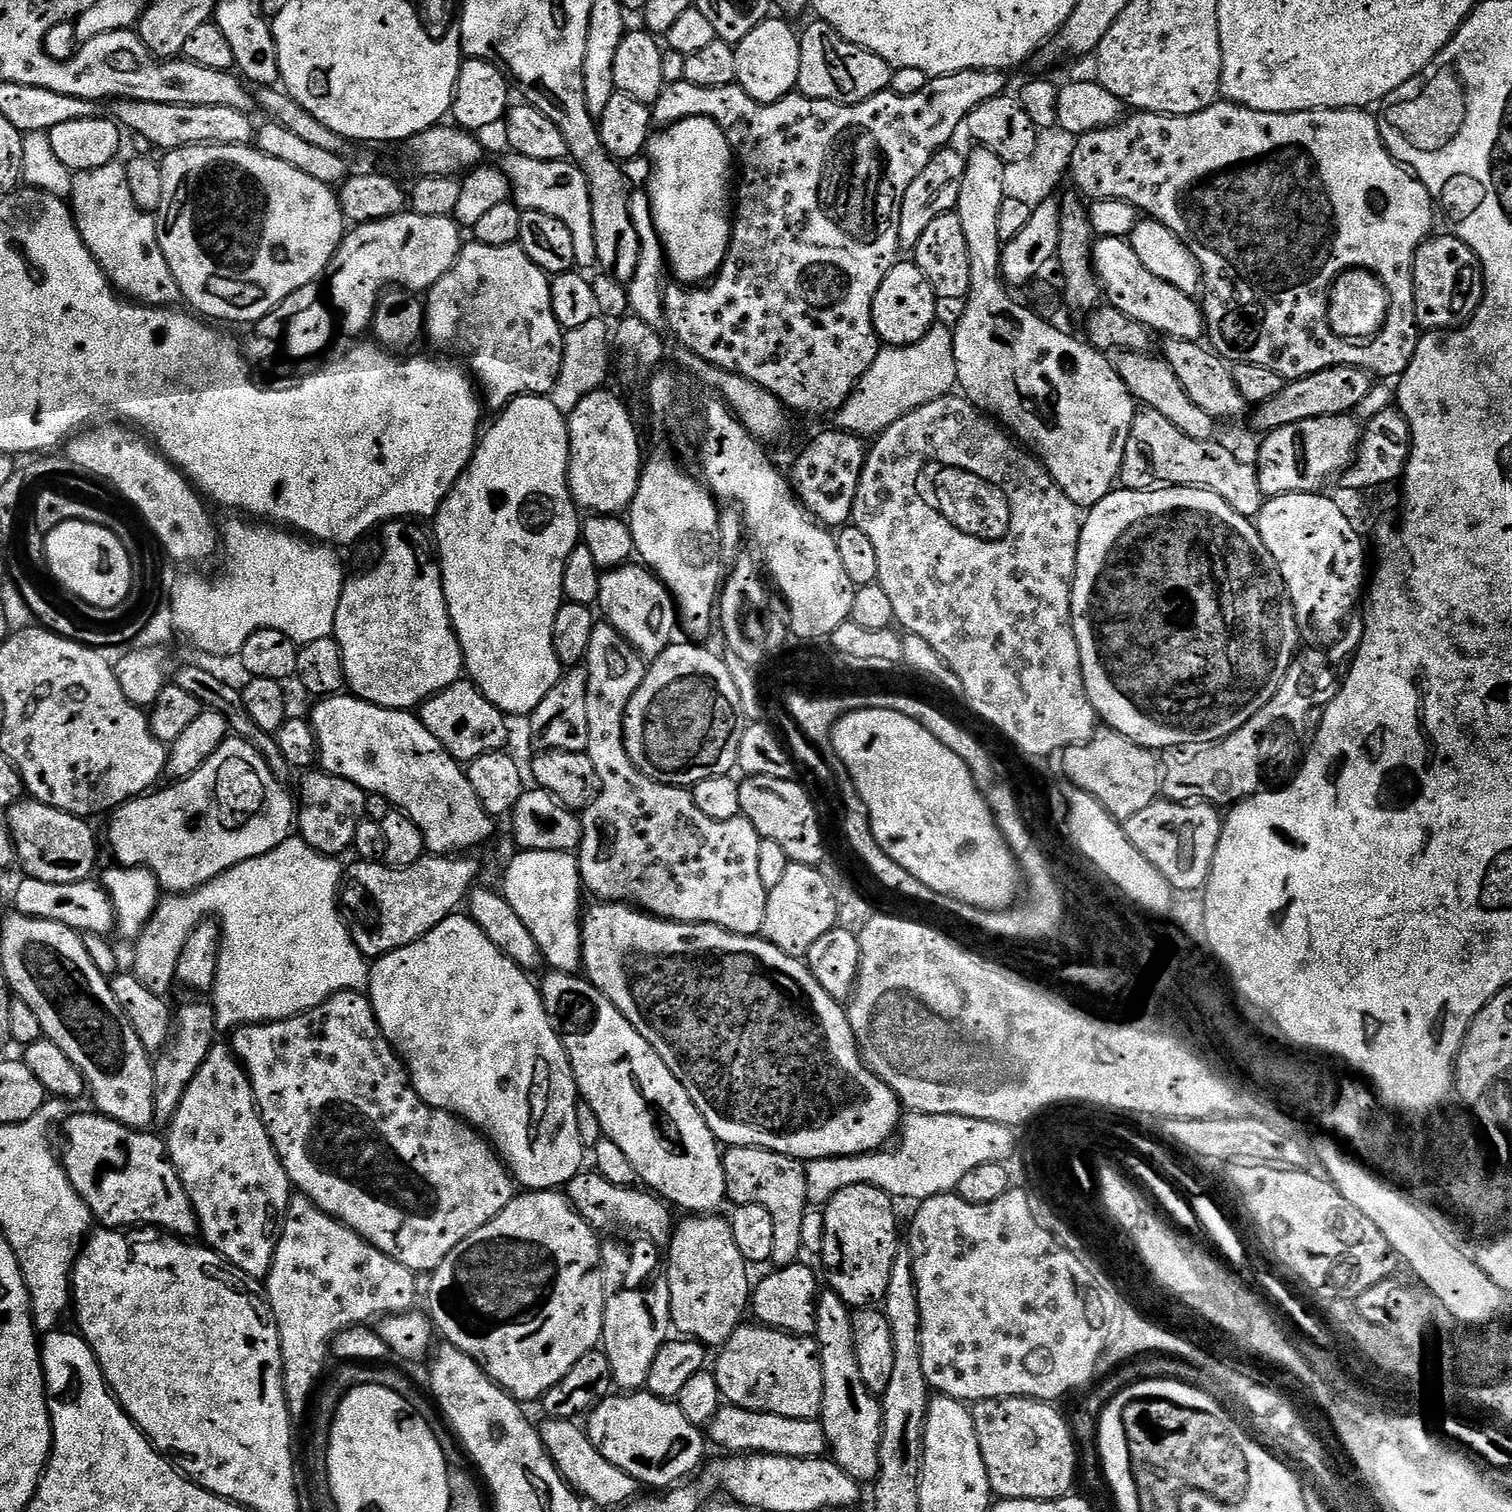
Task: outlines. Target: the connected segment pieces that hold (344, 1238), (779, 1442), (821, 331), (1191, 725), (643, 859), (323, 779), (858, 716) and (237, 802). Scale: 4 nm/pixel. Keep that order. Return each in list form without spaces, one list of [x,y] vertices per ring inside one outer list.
[[[296,1194],[289,1199],[278,1250],[268,1271],[266,1299],[278,1326],[284,1363],[284,1393],[288,1399],[288,1412],[293,1418],[300,1418],[304,1411],[309,1411],[310,1401],[325,1375],[324,1367],[330,1361],[332,1339],[355,1324],[368,1324],[372,1319],[413,1311],[417,1307],[416,1280],[417,1273],[382,1254],[341,1220],[323,1212],[308,1196]]]
[[[725,1403],[707,1425],[706,1436],[728,1454],[774,1454],[782,1458],[823,1457],[828,1452],[826,1430],[819,1420],[782,1418],[782,1414],[766,1414],[754,1410],[742,1410]]]
[[[978,68],[970,72],[955,72],[949,76],[938,76],[929,79],[928,85],[918,94],[899,96],[891,90],[879,92],[876,96],[863,100],[861,104],[836,104],[832,100],[811,100],[803,94],[789,94],[782,100],[772,104],[760,104],[739,83],[726,86],[694,86],[694,82],[684,79],[665,84],[662,94],[658,94],[658,102],[651,105],[652,118],[657,125],[667,126],[677,120],[705,116],[710,118],[726,134],[728,145],[732,147],[735,163],[738,165],[738,195],[734,200],[734,223],[732,241],[720,271],[707,286],[685,286],[679,282],[669,283],[664,289],[664,324],[676,335],[677,345],[688,349],[714,367],[724,371],[742,375],[758,386],[765,387],[774,394],[788,410],[797,408],[808,416],[828,416],[840,411],[841,406],[856,388],[856,384],[870,370],[874,358],[880,352],[882,341],[876,335],[876,327],[872,324],[872,307],[874,294],[878,294],[878,286],[882,286],[882,278],[890,274],[890,270],[898,263],[898,254],[902,249],[898,238],[898,222],[902,210],[902,198],[906,198],[906,190],[910,190],[910,182],[926,170],[926,162],[934,158],[934,154],[953,143],[952,135],[961,131],[968,115],[982,102],[1001,95],[1005,91],[1003,71],[995,68]]]
[[[1157,486],[1151,490],[1113,490],[1106,498],[1102,498],[1102,502],[1098,502],[1092,508],[1087,509],[1080,525],[1076,577],[1072,583],[1072,629],[1078,642],[1078,654],[1082,662],[1082,678],[1086,686],[1086,694],[1088,700],[1094,706],[1097,717],[1107,727],[1118,730],[1118,734],[1130,738],[1135,744],[1141,744],[1142,747],[1153,750],[1161,750],[1160,748],[1171,750],[1185,746],[1212,744],[1216,740],[1225,740],[1227,736],[1234,734],[1242,726],[1246,726],[1246,722],[1250,722],[1250,718],[1254,718],[1254,714],[1258,714],[1258,710],[1262,710],[1262,706],[1271,704],[1275,700],[1276,691],[1284,685],[1286,674],[1298,655],[1296,643],[1301,643],[1302,640],[1300,625],[1296,623],[1292,599],[1286,590],[1286,582],[1282,578],[1270,550],[1266,550],[1266,542],[1262,542],[1260,531],[1257,530],[1255,523],[1249,517],[1235,512],[1226,502],[1222,502],[1222,498],[1218,498],[1218,494],[1208,491],[1207,488],[1181,488],[1179,486]]]
[[[597,622],[594,626],[594,634],[590,638],[590,650],[586,661],[588,670],[588,689],[586,690],[586,711],[588,711],[588,732],[590,742],[588,743],[587,754],[590,762],[594,762],[594,770],[598,774],[600,790],[595,800],[583,809],[582,823],[584,833],[580,839],[578,849],[578,859],[580,862],[580,878],[585,889],[588,888],[596,895],[595,899],[600,902],[615,902],[618,904],[631,904],[633,908],[646,912],[650,916],[656,916],[659,920],[672,920],[675,924],[713,924],[719,928],[730,930],[735,936],[754,936],[762,933],[762,922],[766,918],[766,902],[768,901],[768,889],[762,886],[762,878],[758,871],[758,848],[762,837],[754,826],[743,814],[730,818],[729,820],[715,820],[706,818],[702,810],[694,802],[691,791],[687,788],[676,788],[672,784],[663,784],[638,770],[634,762],[630,762],[630,754],[626,754],[624,745],[624,715],[626,706],[630,702],[632,695],[642,686],[644,673],[646,671],[646,661],[639,652],[614,630],[606,622]]]
[[[308,770],[300,780],[300,800],[298,796],[298,836],[307,842],[314,850],[324,856],[343,857],[344,851],[349,851],[354,842],[354,833],[358,831],[358,822],[366,819],[366,793],[354,782],[341,776],[335,776],[323,770]]]
[[[867,708],[857,712],[847,712],[839,722],[832,727],[832,745],[838,754],[838,758],[845,764],[845,769],[849,772],[849,778],[857,788],[862,802],[867,808],[869,821],[872,823],[874,838],[882,850],[898,862],[918,882],[922,882],[933,894],[940,898],[950,898],[962,903],[969,903],[970,906],[978,907],[983,911],[994,912],[1001,909],[1011,909],[1017,903],[1016,887],[1022,884],[1022,873],[1020,865],[1017,863],[1016,856],[1012,853],[1007,841],[1004,840],[1000,827],[991,806],[988,804],[988,797],[984,792],[980,793],[980,788],[976,785],[977,777],[973,769],[954,750],[950,750],[930,730],[926,730],[914,718],[906,718],[906,714],[895,712],[894,710],[882,710],[881,708]]]
[[[235,738],[224,740],[194,774],[169,785],[169,788],[161,787],[151,794],[127,800],[111,813],[112,821],[108,824],[108,844],[116,859],[113,861],[125,868],[147,868],[156,875],[156,883],[165,893],[193,892],[226,870],[274,850],[293,835],[293,797],[292,800],[288,797],[285,785],[276,779],[262,754],[258,754],[250,742]]]

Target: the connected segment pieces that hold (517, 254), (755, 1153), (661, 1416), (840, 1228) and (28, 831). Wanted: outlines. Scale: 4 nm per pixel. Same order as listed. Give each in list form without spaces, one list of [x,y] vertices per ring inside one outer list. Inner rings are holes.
[[[465,243],[454,266],[426,293],[424,331],[426,340],[440,351],[437,353],[466,365],[487,407],[489,404],[495,410],[502,410],[516,396],[548,396],[562,370],[565,329],[554,318],[550,277],[524,253],[519,243],[510,246]]]
[[[750,1146],[729,1147],[723,1157],[727,1199],[733,1205],[763,1206],[774,1221],[774,1254],[771,1263],[776,1268],[797,1263],[804,1252],[802,1220],[810,1210],[804,1164],[793,1156]]]
[[[647,1390],[609,1394],[587,1413],[586,1431],[590,1442],[618,1470],[626,1470],[642,1486],[667,1490],[692,1476],[704,1460],[706,1436],[694,1422],[686,1419],[671,1399],[656,1397]]]
[[[855,1184],[854,1186],[846,1186],[846,1190],[842,1190],[838,1194],[834,1194],[828,1199],[827,1204],[823,1205],[822,1211],[824,1214],[824,1221],[826,1222],[826,1238],[824,1239],[824,1251],[822,1259],[824,1259],[824,1268],[828,1271],[828,1284],[827,1287],[831,1291],[836,1292],[846,1301],[849,1308],[853,1310],[863,1310],[879,1305],[883,1301],[886,1294],[886,1286],[890,1286],[890,1270],[894,1270],[894,1262],[898,1255],[898,1249],[901,1247],[902,1236],[896,1233],[896,1208],[894,1205],[893,1197],[889,1196],[887,1192],[883,1192],[880,1188],[875,1188],[869,1184]]]
[[[25,798],[7,809],[6,817],[16,848],[16,859],[19,867],[24,867],[25,877],[61,884],[82,882],[93,875],[91,872],[96,868],[96,836],[87,819],[31,798]]]

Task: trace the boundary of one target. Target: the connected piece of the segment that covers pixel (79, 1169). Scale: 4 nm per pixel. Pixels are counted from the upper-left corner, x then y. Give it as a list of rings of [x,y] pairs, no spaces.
[[[95,1110],[80,1112],[77,1116],[76,1113],[69,1115],[68,1119],[63,1121],[63,1128],[62,1163],[66,1174],[74,1190],[78,1190],[82,1202],[86,1202],[86,1206],[99,1223],[100,1220],[104,1223],[101,1225],[105,1229],[124,1230],[127,1229],[127,1224],[157,1224],[168,1231],[165,1233],[187,1240],[199,1233],[196,1211],[182,1186],[176,1167],[168,1157],[168,1145],[161,1137],[159,1140],[155,1136],[155,1131],[128,1128],[108,1116],[101,1116]]]

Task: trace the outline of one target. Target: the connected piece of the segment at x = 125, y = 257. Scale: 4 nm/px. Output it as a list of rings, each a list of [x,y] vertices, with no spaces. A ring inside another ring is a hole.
[[[113,162],[98,166],[98,170],[78,172],[72,178],[72,195],[70,207],[76,218],[82,242],[90,250],[105,276],[112,281],[113,288],[133,301],[149,306],[172,306],[181,299],[180,287],[160,249],[156,233],[157,217],[151,212],[144,212],[130,198],[130,186],[126,186],[124,164]]]

